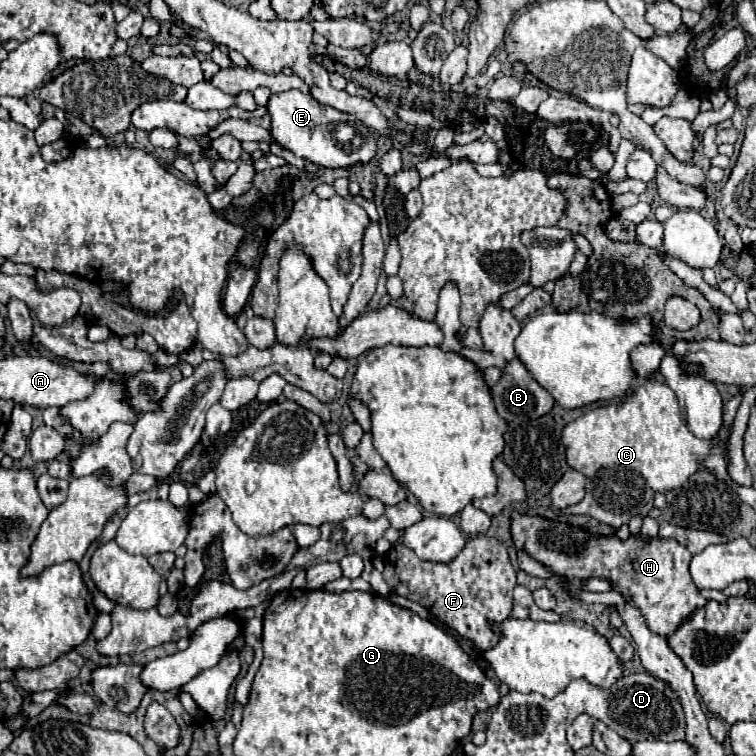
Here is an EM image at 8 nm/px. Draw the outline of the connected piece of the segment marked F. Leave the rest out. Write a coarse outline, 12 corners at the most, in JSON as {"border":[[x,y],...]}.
{"border":[[494,537],[450,563],[402,543],[384,581],[482,651],[512,611],[516,571]]}

